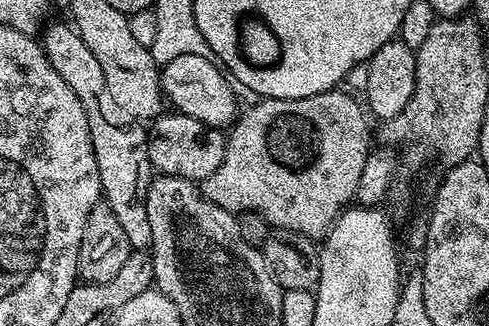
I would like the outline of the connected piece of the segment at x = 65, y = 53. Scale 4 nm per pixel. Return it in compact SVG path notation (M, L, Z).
M61 21L55 22L54 25L46 24L39 40L51 67L59 71L63 83L67 83L71 91L75 91L75 99L83 103L87 127L91 131L91 147L95 155L104 204L115 211L115 217L122 224L134 250L148 250L153 240L151 223L147 219L147 195L155 170L147 155L149 135L146 126L138 118L127 115L127 111L123 111L123 107L115 103L110 89L107 88L107 78L103 76L103 66L100 65L99 59L95 59L91 47L83 43L72 24L65 22L64 25Z

